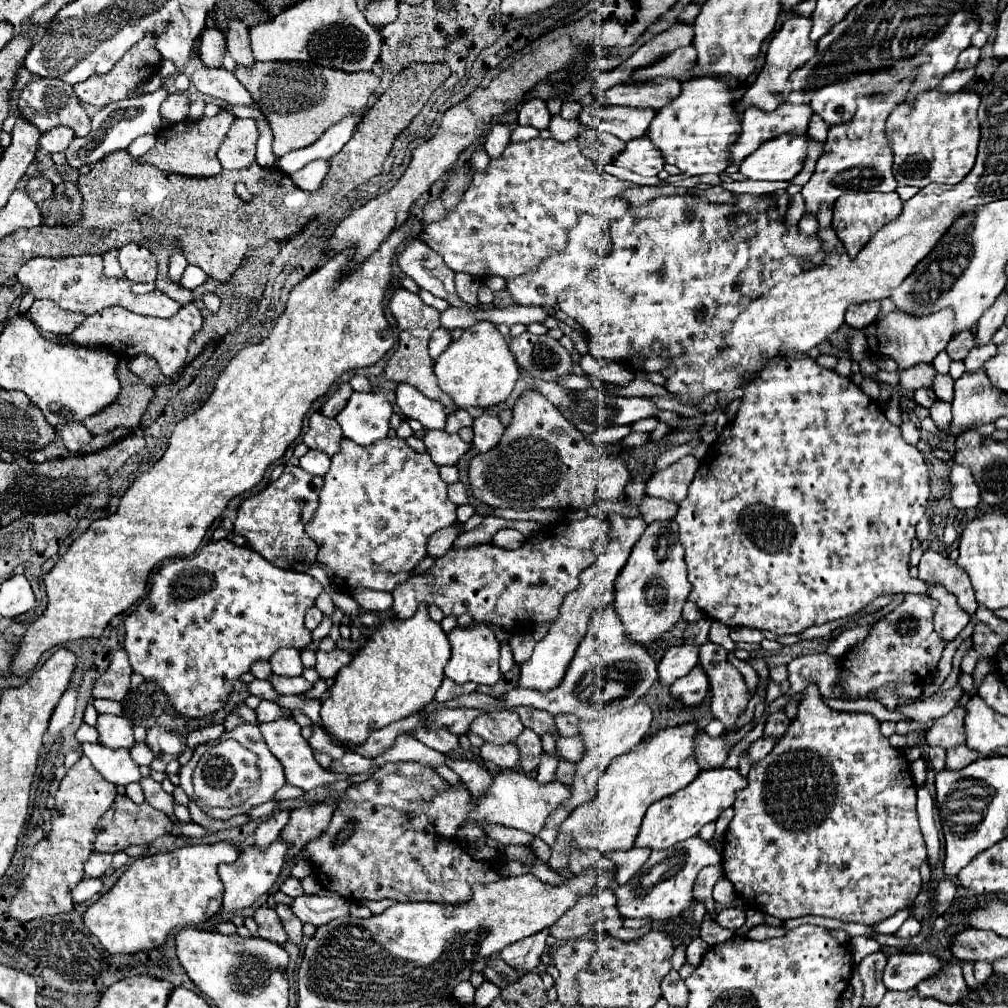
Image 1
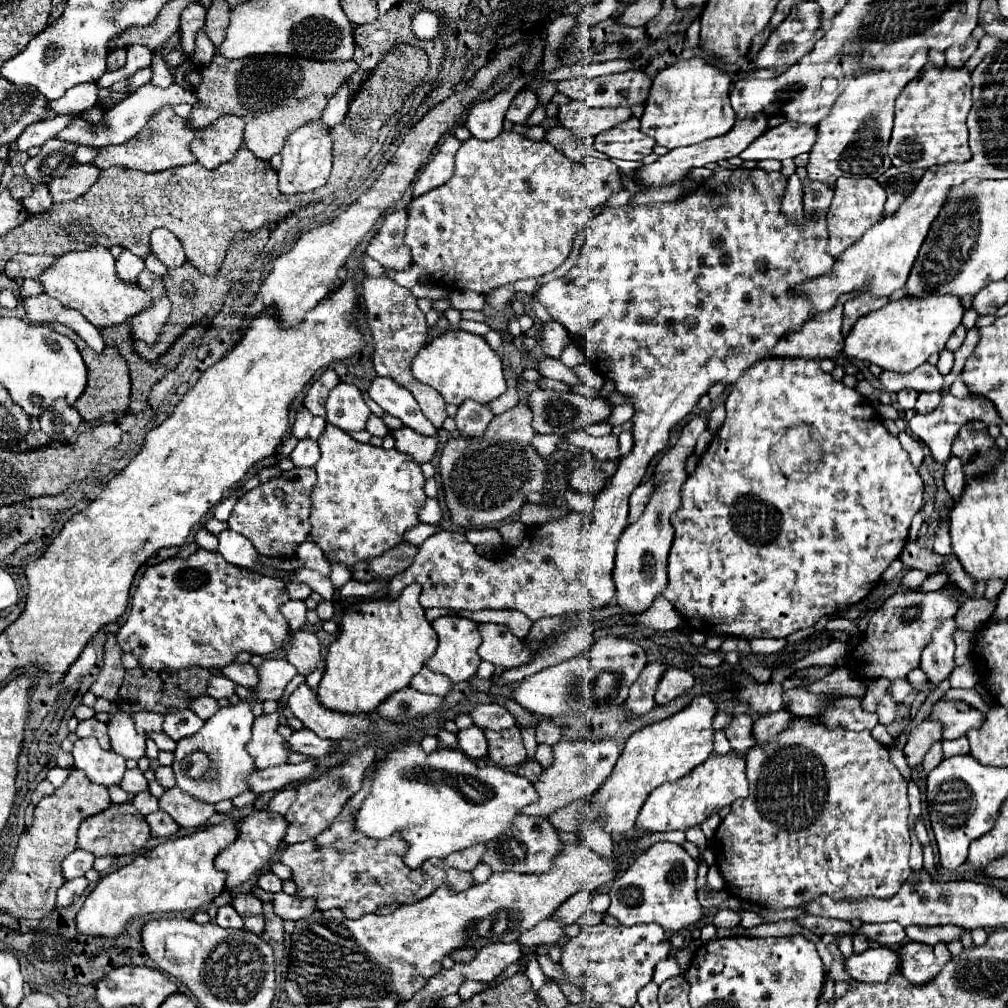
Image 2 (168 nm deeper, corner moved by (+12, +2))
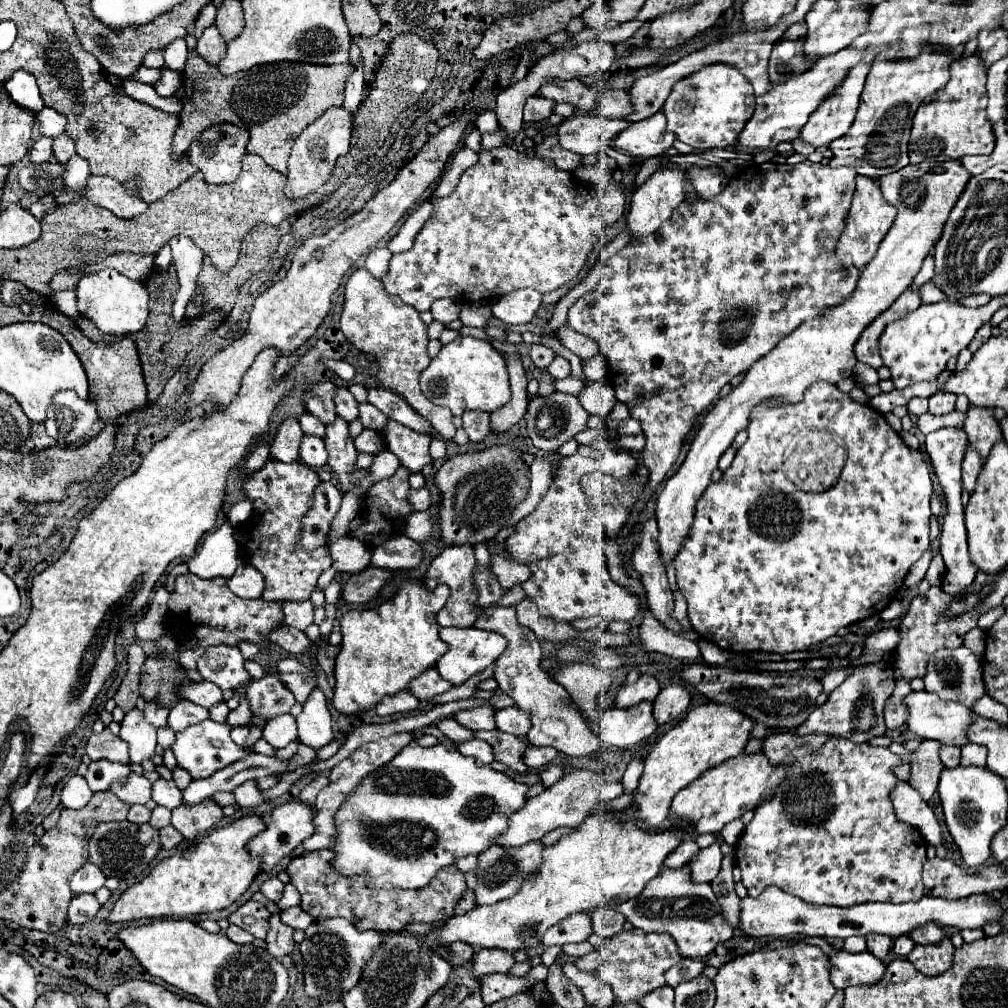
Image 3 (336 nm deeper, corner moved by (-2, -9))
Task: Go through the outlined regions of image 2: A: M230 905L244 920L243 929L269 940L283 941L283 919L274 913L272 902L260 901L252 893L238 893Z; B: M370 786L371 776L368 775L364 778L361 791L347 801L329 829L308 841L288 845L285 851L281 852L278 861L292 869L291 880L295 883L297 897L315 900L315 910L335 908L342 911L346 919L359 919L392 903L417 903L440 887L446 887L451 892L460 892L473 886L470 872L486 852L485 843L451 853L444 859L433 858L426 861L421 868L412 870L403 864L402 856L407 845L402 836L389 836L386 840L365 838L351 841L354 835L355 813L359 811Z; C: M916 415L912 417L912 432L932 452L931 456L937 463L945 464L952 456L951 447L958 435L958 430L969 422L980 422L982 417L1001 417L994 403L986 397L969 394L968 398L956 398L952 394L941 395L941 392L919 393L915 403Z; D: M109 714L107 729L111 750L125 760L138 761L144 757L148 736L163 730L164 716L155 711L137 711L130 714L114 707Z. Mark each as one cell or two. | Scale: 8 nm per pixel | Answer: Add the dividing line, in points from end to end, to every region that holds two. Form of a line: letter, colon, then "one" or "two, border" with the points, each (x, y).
A: two, border (263, 902), (263, 918), (263, 934)
B: two, border (444, 859), (447, 864), (469, 872)
C: two, border (942, 395), (932, 410), (917, 414)
D: two, border (132, 714), (135, 730), (147, 737)

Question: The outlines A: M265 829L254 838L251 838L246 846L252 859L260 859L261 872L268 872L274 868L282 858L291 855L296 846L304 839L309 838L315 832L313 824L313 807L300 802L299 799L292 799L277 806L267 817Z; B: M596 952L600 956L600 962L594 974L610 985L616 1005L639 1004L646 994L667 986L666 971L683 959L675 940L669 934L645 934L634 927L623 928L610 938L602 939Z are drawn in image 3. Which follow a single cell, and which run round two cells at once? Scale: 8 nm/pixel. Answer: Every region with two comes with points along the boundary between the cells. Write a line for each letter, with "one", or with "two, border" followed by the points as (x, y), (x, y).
A: one
B: one

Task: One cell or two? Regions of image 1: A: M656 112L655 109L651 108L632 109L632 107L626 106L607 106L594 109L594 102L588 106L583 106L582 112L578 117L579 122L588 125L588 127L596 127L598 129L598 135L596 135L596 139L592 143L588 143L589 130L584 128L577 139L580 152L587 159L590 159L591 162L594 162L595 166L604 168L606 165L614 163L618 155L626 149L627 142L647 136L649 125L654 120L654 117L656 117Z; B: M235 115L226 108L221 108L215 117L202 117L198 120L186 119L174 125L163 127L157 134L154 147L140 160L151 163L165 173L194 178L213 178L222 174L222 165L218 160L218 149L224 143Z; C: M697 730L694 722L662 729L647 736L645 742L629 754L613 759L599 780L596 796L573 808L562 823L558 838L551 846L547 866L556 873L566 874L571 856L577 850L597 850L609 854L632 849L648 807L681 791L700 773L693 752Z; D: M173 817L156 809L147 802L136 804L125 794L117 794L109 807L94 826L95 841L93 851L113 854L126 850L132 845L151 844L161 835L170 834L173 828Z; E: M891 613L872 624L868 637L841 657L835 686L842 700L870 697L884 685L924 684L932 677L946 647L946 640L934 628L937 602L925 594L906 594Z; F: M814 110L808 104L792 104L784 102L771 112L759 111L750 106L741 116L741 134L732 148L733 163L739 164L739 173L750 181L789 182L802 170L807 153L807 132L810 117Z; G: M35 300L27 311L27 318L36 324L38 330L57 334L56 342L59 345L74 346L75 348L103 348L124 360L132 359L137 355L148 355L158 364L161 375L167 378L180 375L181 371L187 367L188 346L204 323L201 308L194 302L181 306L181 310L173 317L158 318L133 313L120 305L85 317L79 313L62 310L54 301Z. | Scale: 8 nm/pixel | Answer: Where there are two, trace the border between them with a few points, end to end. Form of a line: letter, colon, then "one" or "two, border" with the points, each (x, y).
A: two, border (598, 132), (610, 132), (626, 142)
B: one
C: one
D: one
E: one
F: two, border (806, 136), (793, 133), (778, 134), (762, 142), (738, 163)
G: two, border (86, 317), (69, 333), (57, 334)

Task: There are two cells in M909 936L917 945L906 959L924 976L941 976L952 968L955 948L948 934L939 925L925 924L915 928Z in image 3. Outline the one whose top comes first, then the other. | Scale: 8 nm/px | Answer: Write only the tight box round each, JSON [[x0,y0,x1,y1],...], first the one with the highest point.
[[909,923,948,946],[906,937,955,978]]

